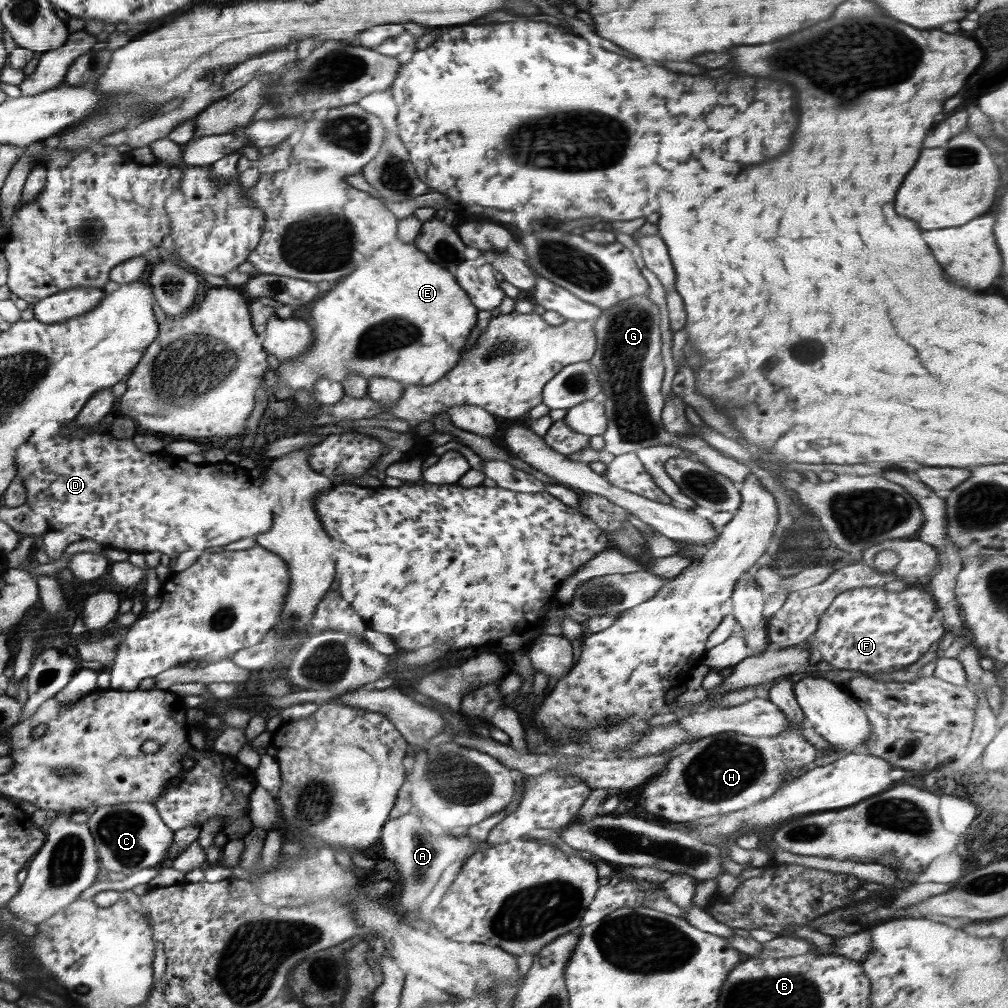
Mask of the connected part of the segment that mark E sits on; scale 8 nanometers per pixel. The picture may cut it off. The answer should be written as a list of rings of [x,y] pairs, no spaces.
[[[396,239],[387,245],[381,246],[368,257],[368,260],[364,264],[360,264],[346,280],[342,280],[334,290],[330,290],[324,298],[320,298],[314,304],[314,308],[312,308],[312,321],[310,323],[310,326],[313,328],[314,341],[312,346],[300,356],[291,358],[287,362],[280,362],[280,376],[278,377],[280,377],[280,380],[286,386],[290,386],[291,397],[294,396],[296,390],[302,389],[307,390],[310,394],[311,388],[319,378],[326,377],[341,383],[351,374],[360,375],[368,380],[376,377],[391,378],[393,381],[401,382],[404,386],[431,385],[433,382],[439,381],[459,361],[461,350],[464,349],[464,344],[466,344],[466,338],[468,338],[470,331],[476,325],[476,316],[479,310],[472,304],[466,291],[459,284],[456,284],[456,278],[446,268],[440,268],[438,264],[430,262],[426,253],[422,252],[416,245],[412,246],[412,244],[400,242],[400,240]]]

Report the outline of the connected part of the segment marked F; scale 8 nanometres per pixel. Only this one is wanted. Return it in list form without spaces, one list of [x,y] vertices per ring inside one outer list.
[[[854,588],[834,598],[826,612],[820,616],[811,639],[805,641],[805,647],[815,657],[812,663],[815,663],[816,668],[812,666],[813,670],[858,670],[874,677],[877,673],[896,672],[903,666],[914,664],[945,632],[938,606],[930,592],[920,588],[906,588],[904,592],[886,592],[884,588]]]

